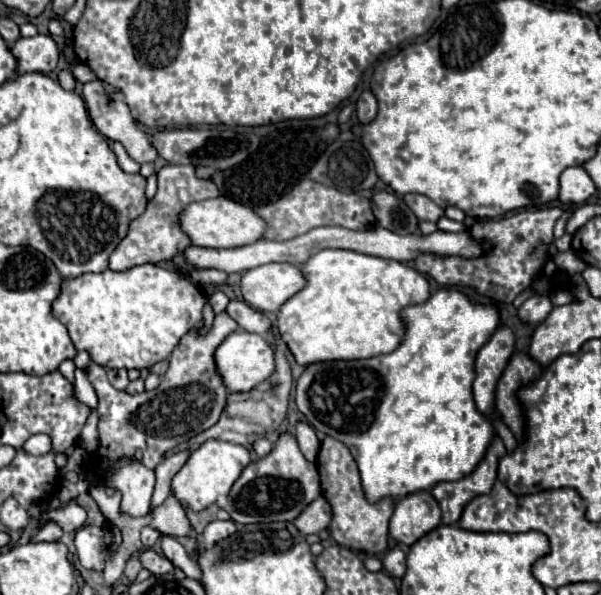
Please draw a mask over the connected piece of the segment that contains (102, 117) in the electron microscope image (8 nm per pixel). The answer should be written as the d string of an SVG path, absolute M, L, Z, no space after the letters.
M96 79L96 81L90 81L90 83L84 85L82 97L84 97L84 101L86 101L88 115L90 115L92 123L94 123L94 127L96 127L102 135L106 135L106 137L112 139L112 141L120 141L120 143L124 145L124 149L128 151L128 155L130 155L136 163L140 163L140 165L142 165L142 163L154 163L154 161L156 161L158 153L154 151L154 147L152 147L152 143L150 143L150 135L146 135L144 131L140 131L140 129L136 127L136 123L134 123L134 119L130 117L130 111L128 111L128 107L126 107L126 103L124 103L120 91L114 91L114 89L106 91L106 87Z

